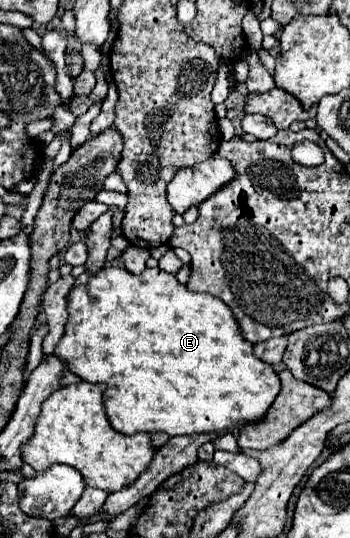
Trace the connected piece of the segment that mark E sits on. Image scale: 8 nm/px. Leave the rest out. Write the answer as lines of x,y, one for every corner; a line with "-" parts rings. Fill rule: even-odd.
104,267
104,269
100,269
100,273
92,275
86,285
80,285
70,293
68,313
70,313
70,317
68,317
68,323
66,323
66,333
60,339
60,343
56,345
54,353
62,361
66,361
66,365
72,373
82,377
84,381
104,385
104,393
106,393
104,405
106,405
110,425
122,435
136,435
136,433
142,433
142,431
150,431
150,433
164,431
168,435
192,435
192,433
218,433
218,435
222,435
228,429
240,429
244,425
258,425
266,417
276,395
280,393
278,373
274,371
274,367
270,363
264,363
262,359
258,359
254,355
254,345
244,339
240,323
236,321
236,317
232,315
228,305
224,305
224,301
220,301
218,297
212,297
210,293
190,291
174,275
170,275
170,273
166,273
158,267
156,269
144,269
140,275
128,273
124,267

